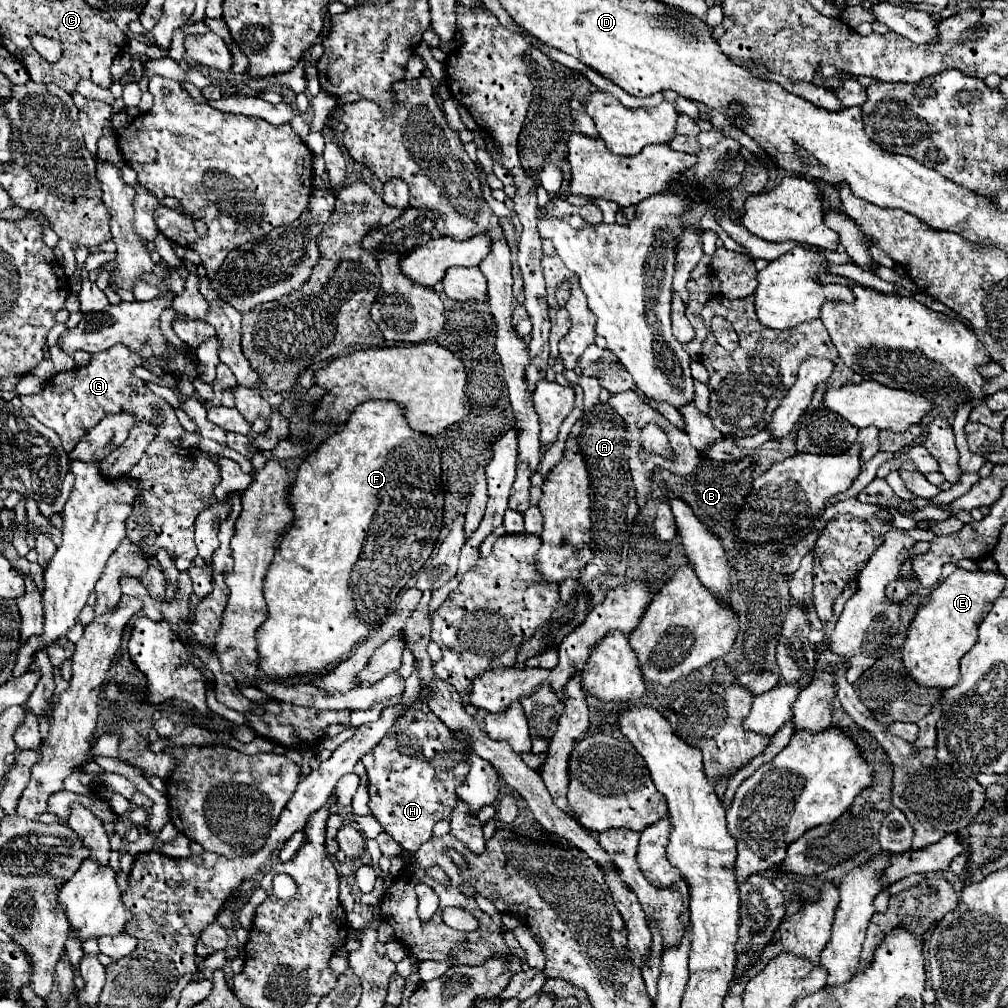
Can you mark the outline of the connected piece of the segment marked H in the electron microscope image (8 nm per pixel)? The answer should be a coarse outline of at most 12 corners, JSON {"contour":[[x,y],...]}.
{"contour":[[407,710],[361,758],[369,808],[415,852],[457,806],[467,750]]}

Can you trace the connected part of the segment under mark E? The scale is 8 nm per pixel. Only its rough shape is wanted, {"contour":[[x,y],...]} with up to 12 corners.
{"contour":[[957,568],[919,608],[903,664],[921,686],[959,682],[1001,596],[999,572]]}

